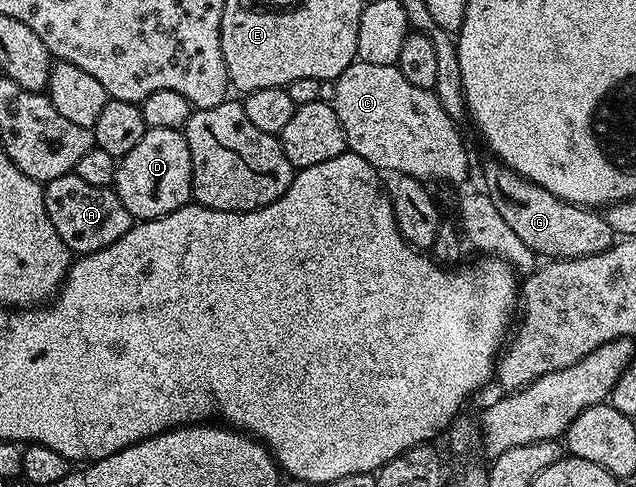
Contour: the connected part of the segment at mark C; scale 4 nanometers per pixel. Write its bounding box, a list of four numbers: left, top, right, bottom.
[333,60,471,185]

